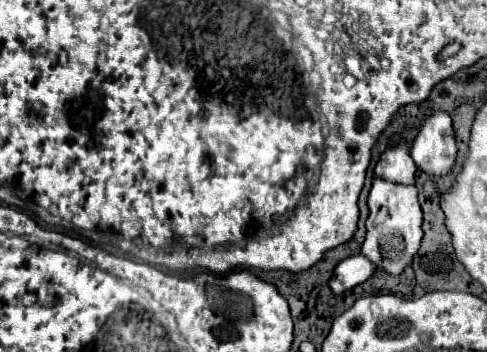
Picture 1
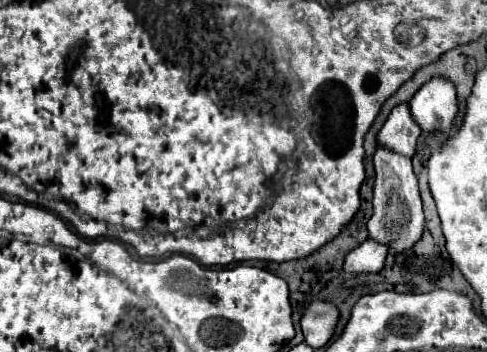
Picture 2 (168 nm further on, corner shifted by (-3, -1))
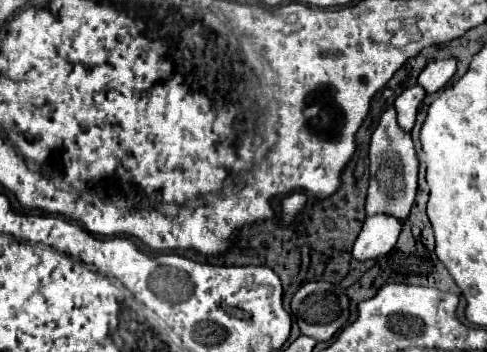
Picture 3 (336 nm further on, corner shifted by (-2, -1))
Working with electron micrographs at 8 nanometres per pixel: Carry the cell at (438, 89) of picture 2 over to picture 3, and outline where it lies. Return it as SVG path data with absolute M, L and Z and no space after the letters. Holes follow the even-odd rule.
M455 58L429 62L429 66L425 66L425 70L419 74L419 84L425 88L427 94L433 94L449 84L449 80L455 74L455 66L457 66Z

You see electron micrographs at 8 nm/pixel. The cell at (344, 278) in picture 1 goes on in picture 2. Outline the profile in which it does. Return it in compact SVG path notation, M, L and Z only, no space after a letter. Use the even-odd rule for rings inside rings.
M366 240L364 244L360 244L356 250L352 250L346 260L344 260L344 272L358 276L358 274L376 274L384 268L386 262L386 254L388 248L374 242L374 240Z

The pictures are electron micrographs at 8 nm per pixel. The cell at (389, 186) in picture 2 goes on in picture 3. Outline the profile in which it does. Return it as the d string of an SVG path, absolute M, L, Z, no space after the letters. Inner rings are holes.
M389 106L373 136L369 146L369 194L367 194L367 216L371 214L391 214L399 220L405 220L409 216L411 204L417 194L417 172L419 172L419 160L415 154L415 146L411 140L411 134L401 130L397 124L397 112L393 106Z

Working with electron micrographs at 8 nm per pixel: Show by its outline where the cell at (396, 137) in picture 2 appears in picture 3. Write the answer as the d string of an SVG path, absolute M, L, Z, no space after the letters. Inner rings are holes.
M411 86L407 90L403 90L397 100L395 100L395 110L397 110L397 120L401 124L403 130L411 130L415 124L415 114L417 114L417 106L421 104L421 100L425 98L425 90L421 90L421 86Z

